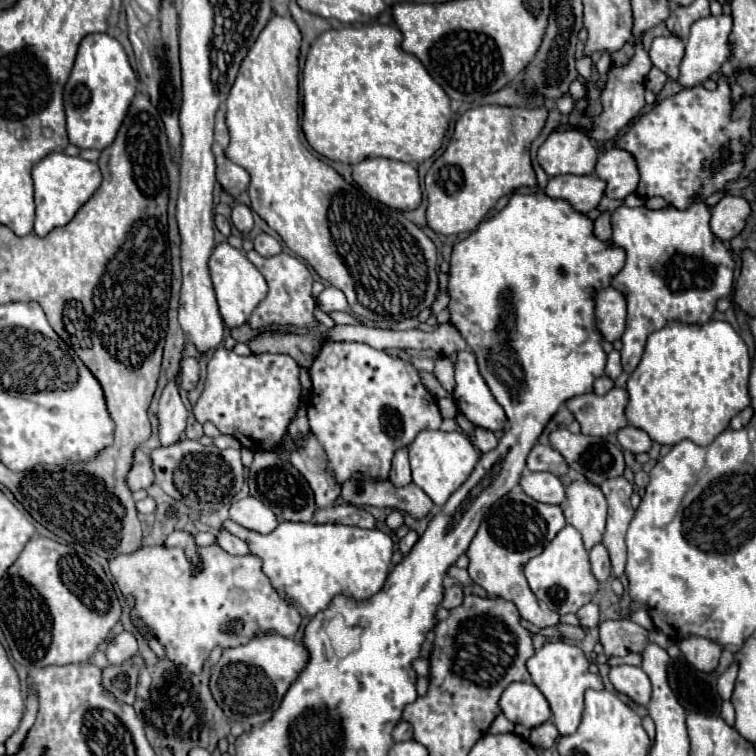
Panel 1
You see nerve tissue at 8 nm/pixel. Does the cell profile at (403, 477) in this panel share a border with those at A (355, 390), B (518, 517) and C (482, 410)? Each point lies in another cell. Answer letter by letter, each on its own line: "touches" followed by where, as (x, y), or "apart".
A: touches (392, 460)
B: apart
C: apart

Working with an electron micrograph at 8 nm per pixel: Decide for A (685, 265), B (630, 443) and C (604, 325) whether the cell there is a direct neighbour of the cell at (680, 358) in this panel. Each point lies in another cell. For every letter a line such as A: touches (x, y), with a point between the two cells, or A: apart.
A: touches (660, 329)
B: touches (643, 430)
C: apart

